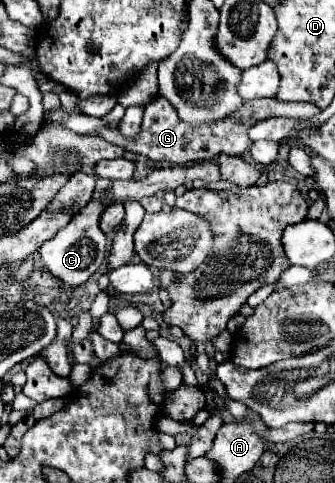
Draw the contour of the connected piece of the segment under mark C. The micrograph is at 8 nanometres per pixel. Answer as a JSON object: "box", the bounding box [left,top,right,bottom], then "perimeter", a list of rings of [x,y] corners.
{"box":[40,179,110,289],"perimeter":[[[98,179],[96,181],[96,189],[94,189],[94,195],[96,195],[96,203],[88,205],[84,211],[80,211],[64,229],[60,229],[52,239],[48,239],[42,247],[40,247],[40,257],[42,257],[42,263],[44,267],[60,281],[60,283],[66,283],[70,285],[72,289],[78,289],[82,287],[104,263],[104,257],[106,257],[106,237],[104,233],[100,231],[98,227],[98,217],[100,213],[106,209],[102,203],[100,203],[100,197],[102,197],[102,191],[106,187],[110,187],[110,179]]]}

